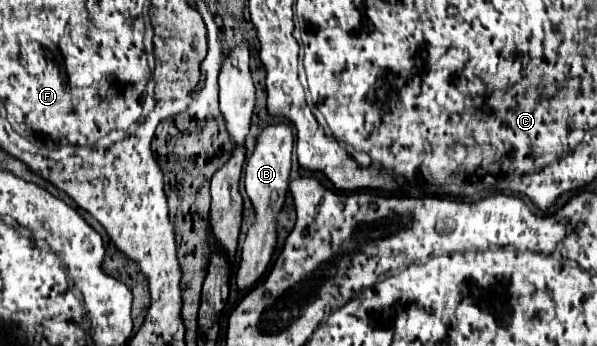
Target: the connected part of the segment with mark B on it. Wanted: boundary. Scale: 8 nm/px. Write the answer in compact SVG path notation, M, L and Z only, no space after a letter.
M284 122L268 124L258 134L254 152L246 162L244 184L246 184L246 194L252 200L254 210L256 210L256 222L248 230L248 236L244 240L242 254L240 254L240 266L236 270L236 284L240 290L250 288L254 282L258 282L272 260L272 254L276 248L276 214L280 212L284 204L288 182L290 182L288 178L290 178L290 168L292 168L292 146L294 146L294 138L288 124Z

